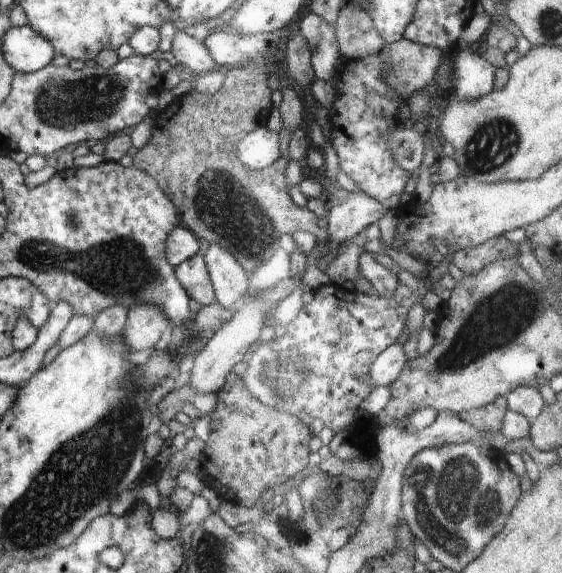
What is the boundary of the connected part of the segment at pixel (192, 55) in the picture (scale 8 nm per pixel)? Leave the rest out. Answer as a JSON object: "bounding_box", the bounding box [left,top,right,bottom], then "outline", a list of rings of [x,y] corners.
{"bounding_box":[172,30,217,75],"outline":[[[179,30],[172,42],[172,53],[179,64],[188,68],[194,75],[209,73],[217,68],[207,45],[200,40],[190,37]]]}

